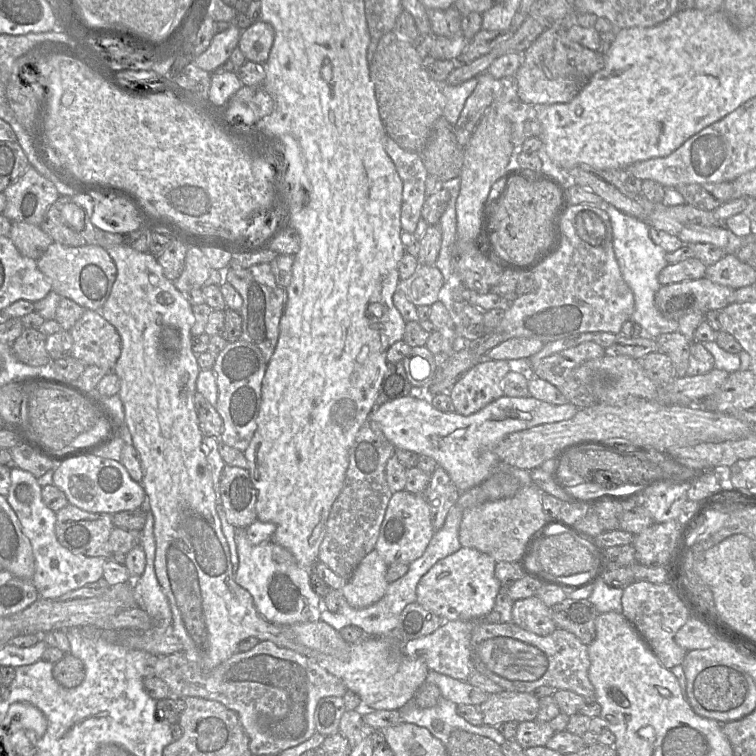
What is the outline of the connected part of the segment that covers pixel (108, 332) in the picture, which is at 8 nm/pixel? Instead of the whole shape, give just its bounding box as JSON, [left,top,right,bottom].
[69,310,121,370]

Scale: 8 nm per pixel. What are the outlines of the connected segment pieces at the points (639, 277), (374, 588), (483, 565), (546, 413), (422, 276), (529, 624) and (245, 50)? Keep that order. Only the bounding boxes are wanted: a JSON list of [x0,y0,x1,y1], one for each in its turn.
[[598,200,678,339],[341,549,389,609],[417,547,501,620],[368,393,578,492],[396,264,443,306],[512,595,557,636],[238,20,275,62]]

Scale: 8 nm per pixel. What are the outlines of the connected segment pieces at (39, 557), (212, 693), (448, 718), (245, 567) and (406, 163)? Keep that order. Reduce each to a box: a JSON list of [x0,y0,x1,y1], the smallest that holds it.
[[6,467,104,599],[155,640,346,755],[399,699,506,746],[234,528,324,626],[383,135,429,234]]

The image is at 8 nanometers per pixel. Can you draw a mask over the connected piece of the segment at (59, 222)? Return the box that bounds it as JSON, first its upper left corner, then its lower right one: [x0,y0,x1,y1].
[39,195,87,247]

